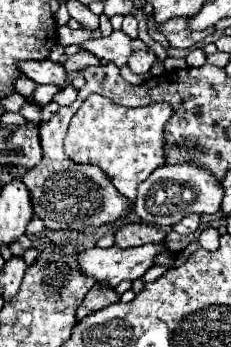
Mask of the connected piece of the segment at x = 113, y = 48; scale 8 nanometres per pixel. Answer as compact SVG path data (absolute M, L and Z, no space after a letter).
M112 32L108 38L102 38L102 36L96 36L96 38L90 38L86 42L80 44L84 50L92 52L96 58L100 60L108 60L108 62L114 62L118 68L124 66L128 62L128 56L132 54L132 48L130 48L130 38L124 34L124 32Z

